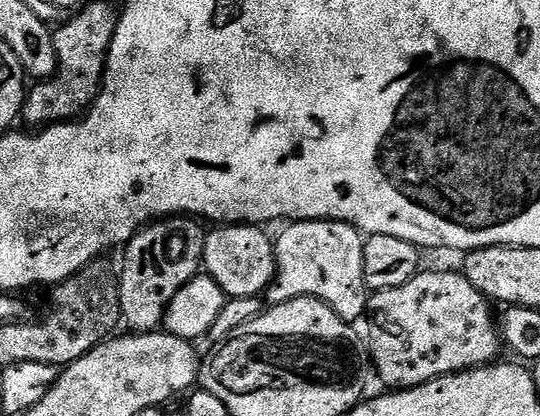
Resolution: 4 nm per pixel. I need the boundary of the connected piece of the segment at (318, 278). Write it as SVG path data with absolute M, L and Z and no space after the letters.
M293 221L279 238L275 238L276 278L266 290L269 306L280 305L299 297L316 297L324 301L344 321L356 323L360 316L368 313L370 290L364 282L364 242L359 229L344 221Z

